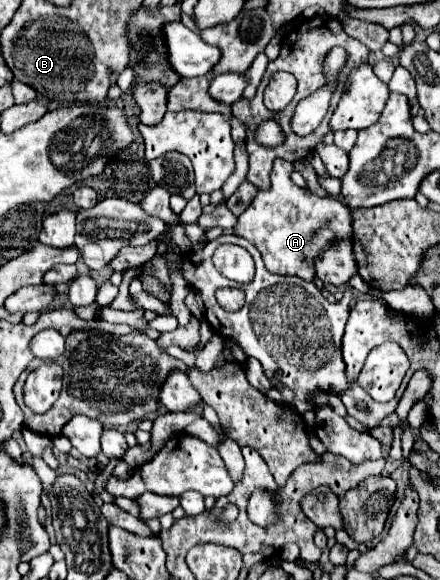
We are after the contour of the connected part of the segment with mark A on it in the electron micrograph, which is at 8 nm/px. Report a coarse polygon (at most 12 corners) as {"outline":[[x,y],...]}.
{"outline":[[274,161],[234,233],[270,273],[314,281],[320,251],[352,241],[352,211]]}

